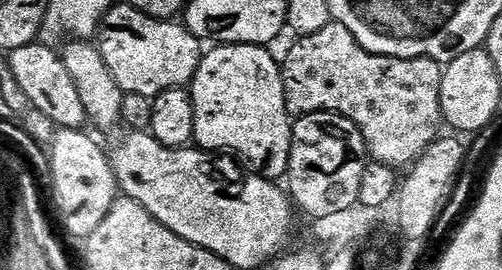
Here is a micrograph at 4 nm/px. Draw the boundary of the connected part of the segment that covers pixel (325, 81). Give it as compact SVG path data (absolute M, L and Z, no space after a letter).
M331 22L327 26L323 26L323 30L317 31L315 34L307 34L300 38L294 39L294 44L290 46L289 53L286 54L285 60L280 61L281 77L283 78L283 86L285 87L285 105L289 111L290 117L306 116L312 112L337 112L343 118L347 118L351 122L355 122L355 126L363 134L365 145L369 148L370 157L379 162L383 162L387 166L398 170L408 169L410 166L420 160L422 154L430 148L434 140L438 139L440 128L443 128L441 119L441 99L439 98L439 90L441 89L441 73L442 65L435 60L404 60L403 58L395 58L394 56L376 56L367 50L363 50L363 46L359 46L359 42L351 34L351 30L347 30L347 26Z

